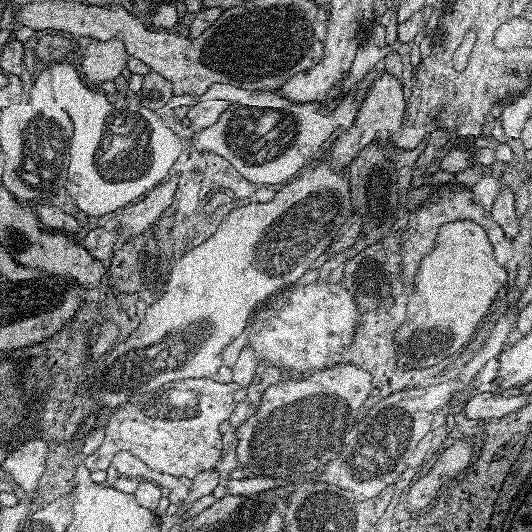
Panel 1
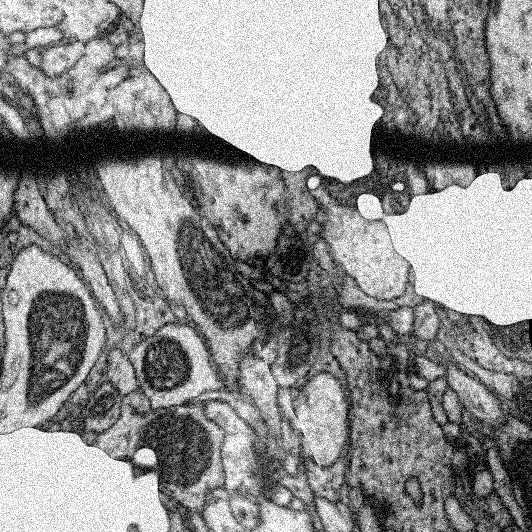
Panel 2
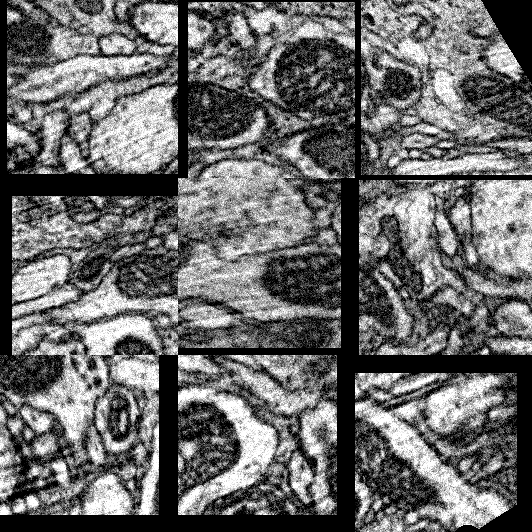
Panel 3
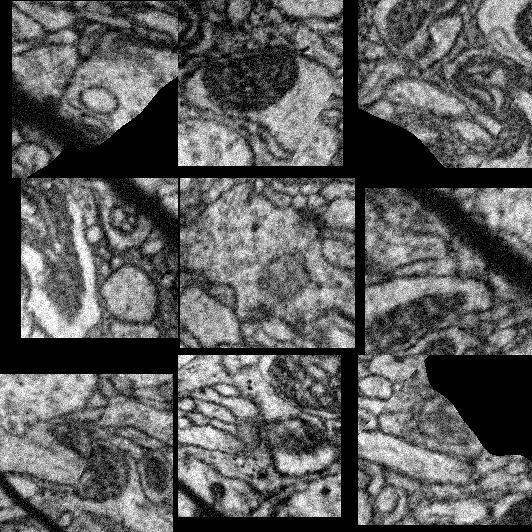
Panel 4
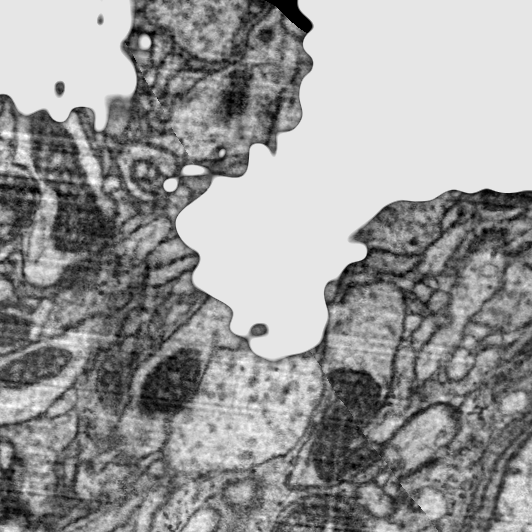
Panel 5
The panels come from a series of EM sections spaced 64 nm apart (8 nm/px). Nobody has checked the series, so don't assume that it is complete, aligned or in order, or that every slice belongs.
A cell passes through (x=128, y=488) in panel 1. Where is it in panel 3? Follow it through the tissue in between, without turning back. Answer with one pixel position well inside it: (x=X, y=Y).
(x=471, y=255)

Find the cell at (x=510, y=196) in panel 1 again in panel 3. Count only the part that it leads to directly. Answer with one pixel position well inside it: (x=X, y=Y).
(x=54, y=128)

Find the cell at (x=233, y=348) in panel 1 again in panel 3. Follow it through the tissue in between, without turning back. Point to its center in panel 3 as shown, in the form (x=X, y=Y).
(x=328, y=237)

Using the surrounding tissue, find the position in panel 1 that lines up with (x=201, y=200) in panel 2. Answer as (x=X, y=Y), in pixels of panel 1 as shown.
(x=291, y=291)

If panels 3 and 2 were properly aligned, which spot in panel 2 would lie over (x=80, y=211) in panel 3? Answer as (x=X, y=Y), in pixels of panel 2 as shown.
(x=367, y=328)

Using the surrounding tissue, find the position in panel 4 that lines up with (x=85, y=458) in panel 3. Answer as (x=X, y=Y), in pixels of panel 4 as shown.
(x=156, y=257)

